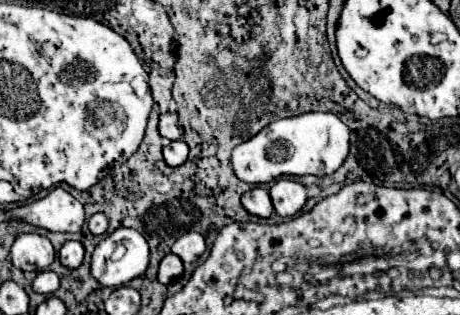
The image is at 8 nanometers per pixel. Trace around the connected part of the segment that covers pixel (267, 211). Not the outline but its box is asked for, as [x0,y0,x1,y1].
[241,187,273,217]

